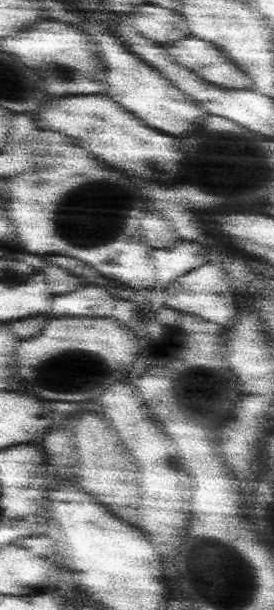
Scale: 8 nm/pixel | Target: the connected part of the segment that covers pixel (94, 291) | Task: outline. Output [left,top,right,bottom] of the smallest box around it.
[47,282,115,317]

